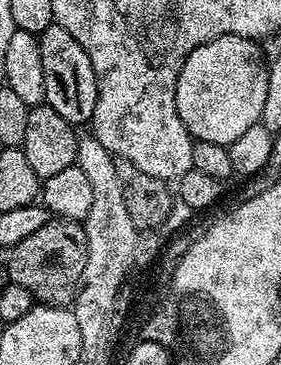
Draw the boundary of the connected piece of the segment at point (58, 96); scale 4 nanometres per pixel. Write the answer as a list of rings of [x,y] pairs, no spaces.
[[[53,21],[38,36],[42,49],[42,74],[46,76],[46,97],[44,103],[54,109],[61,117],[73,125],[87,124],[94,113],[94,105],[98,97],[94,65],[90,65],[90,57],[86,57],[86,49],[62,29],[62,25]]]

